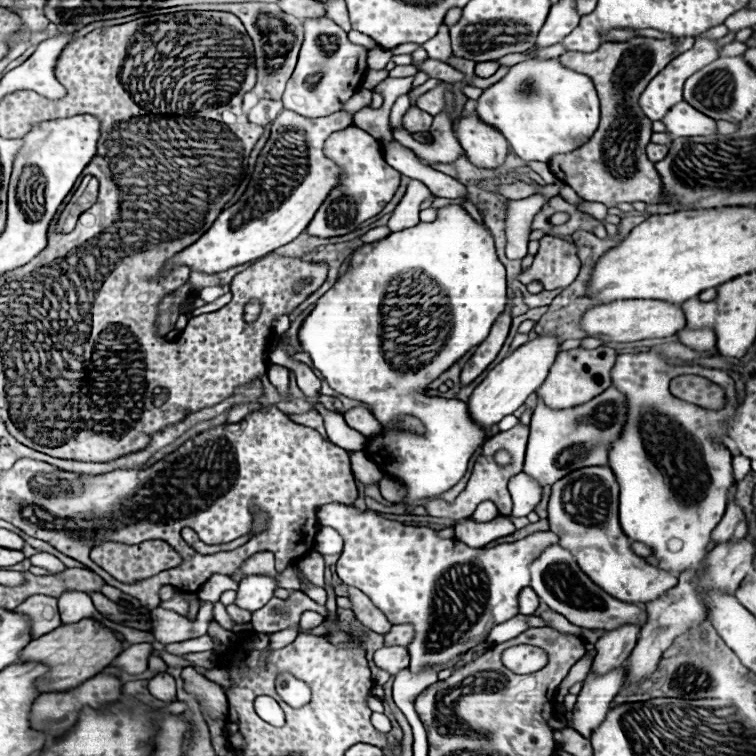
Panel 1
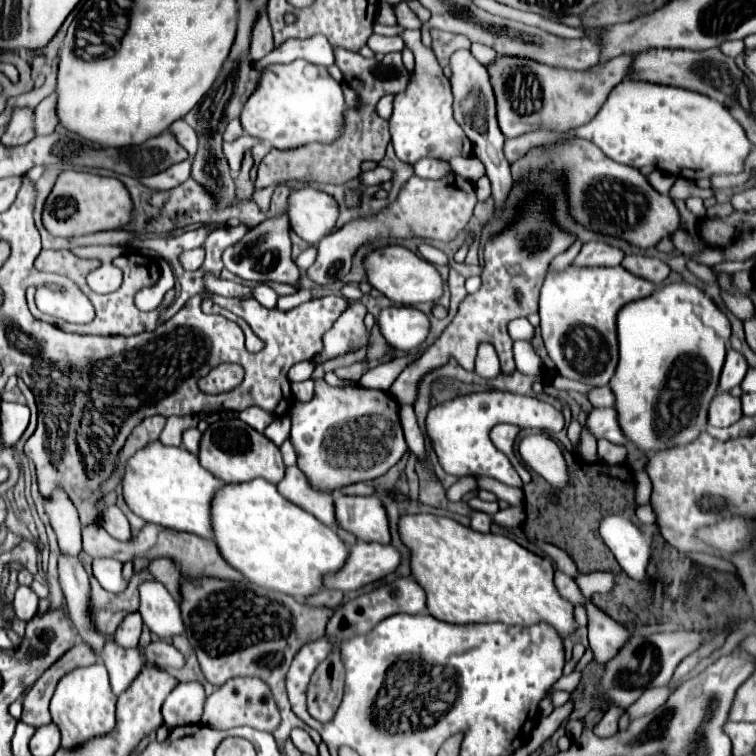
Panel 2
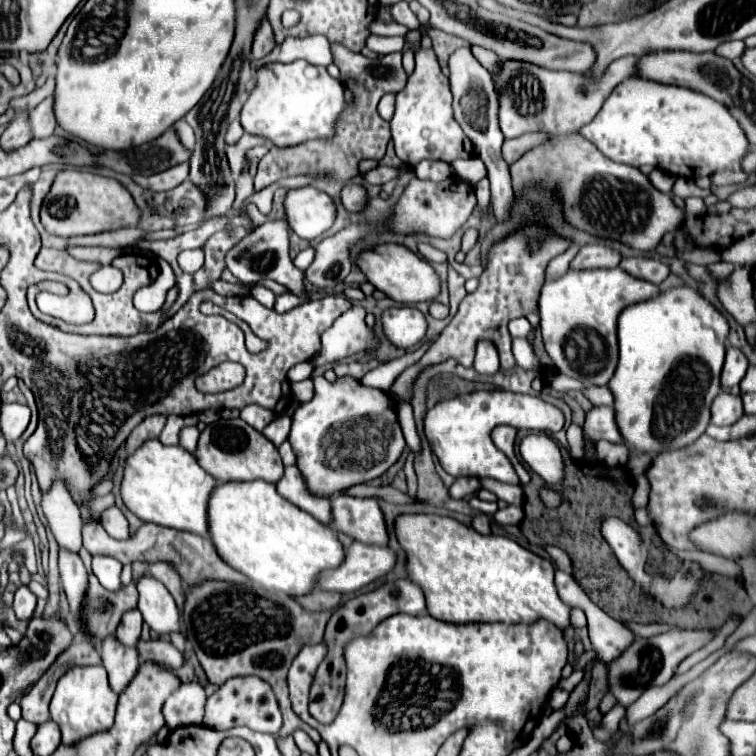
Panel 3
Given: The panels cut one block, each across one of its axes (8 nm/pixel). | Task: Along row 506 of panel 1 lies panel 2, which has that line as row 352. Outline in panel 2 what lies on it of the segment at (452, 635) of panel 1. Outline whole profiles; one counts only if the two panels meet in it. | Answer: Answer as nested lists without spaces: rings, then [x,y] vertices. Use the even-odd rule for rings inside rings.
[[[350,302],[348,310],[324,334],[324,338],[322,338],[324,350],[312,362],[318,366],[332,358],[366,348],[370,344],[370,332],[364,326],[364,316],[366,316],[366,312],[362,312],[362,304]]]

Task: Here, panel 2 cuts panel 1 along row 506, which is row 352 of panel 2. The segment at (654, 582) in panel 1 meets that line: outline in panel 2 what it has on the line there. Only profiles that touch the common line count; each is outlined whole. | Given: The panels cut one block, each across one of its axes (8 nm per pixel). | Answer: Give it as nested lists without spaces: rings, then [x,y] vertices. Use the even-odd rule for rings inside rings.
[[[568,266],[564,272],[550,272],[540,290],[540,330],[548,356],[554,360],[558,372],[566,378],[580,380],[588,386],[606,386],[616,370],[618,340],[616,340],[616,316],[622,306],[634,302],[634,298],[648,298],[658,286],[636,278],[622,266],[614,268],[576,268]]]

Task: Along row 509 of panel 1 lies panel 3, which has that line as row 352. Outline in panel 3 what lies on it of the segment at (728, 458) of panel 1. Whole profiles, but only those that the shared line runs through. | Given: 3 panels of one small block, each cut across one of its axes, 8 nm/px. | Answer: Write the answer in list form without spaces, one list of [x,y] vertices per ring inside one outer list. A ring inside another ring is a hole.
[[[672,286],[654,298],[626,306],[618,316],[620,362],[608,382],[624,440],[640,454],[692,444],[710,422],[710,404],[720,392],[728,320],[696,288]]]

